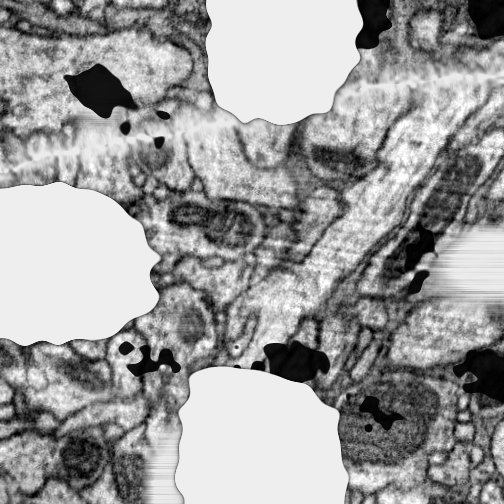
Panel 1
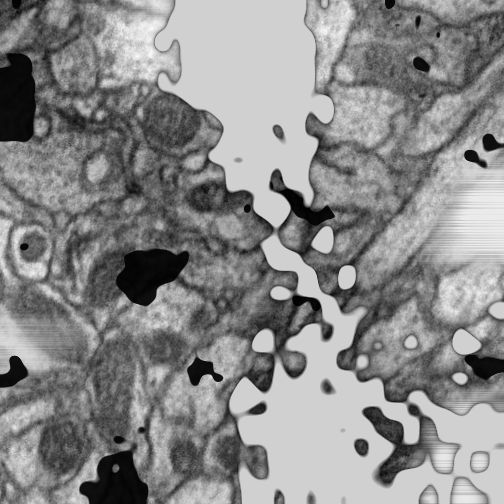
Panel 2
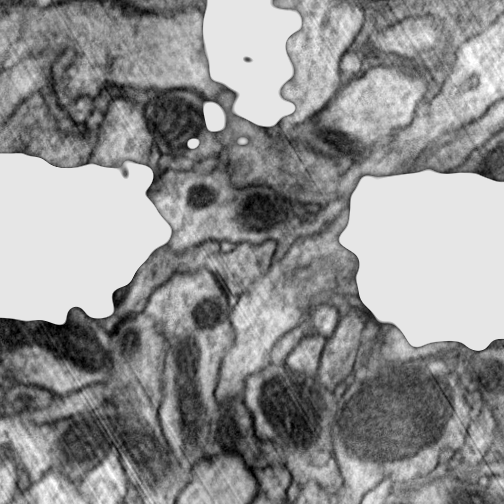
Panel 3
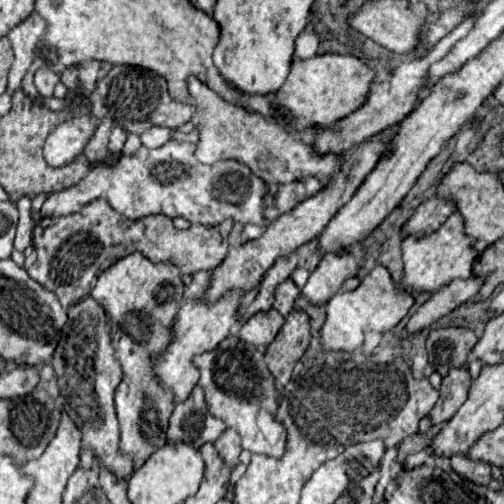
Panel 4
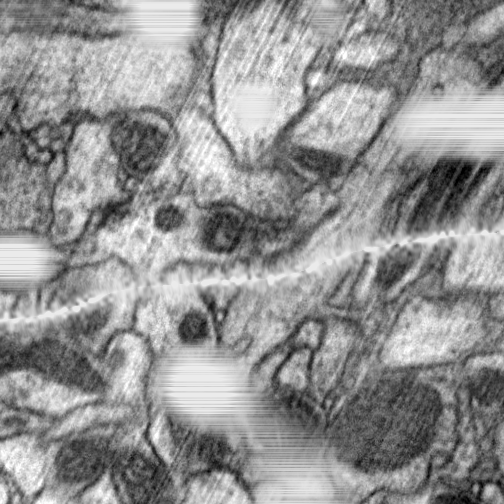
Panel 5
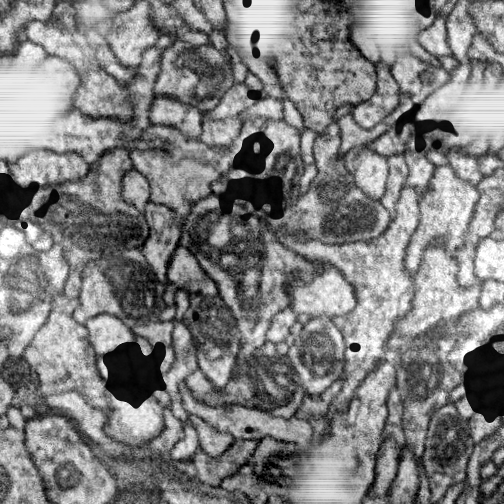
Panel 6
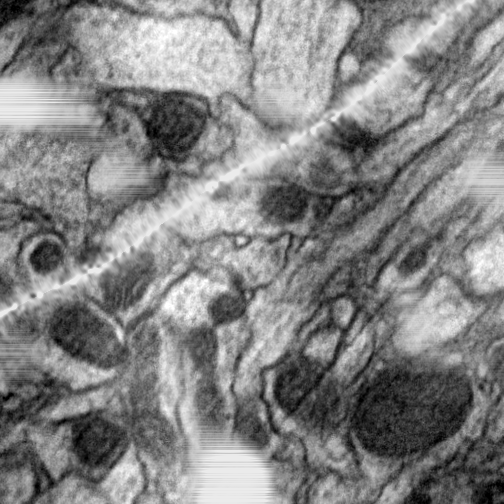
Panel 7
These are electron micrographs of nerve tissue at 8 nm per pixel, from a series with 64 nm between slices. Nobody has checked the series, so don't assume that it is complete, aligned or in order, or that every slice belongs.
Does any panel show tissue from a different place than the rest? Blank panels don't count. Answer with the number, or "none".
6

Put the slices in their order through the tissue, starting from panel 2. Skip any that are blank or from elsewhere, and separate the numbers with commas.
2, 4, 7, 3, 5, 1

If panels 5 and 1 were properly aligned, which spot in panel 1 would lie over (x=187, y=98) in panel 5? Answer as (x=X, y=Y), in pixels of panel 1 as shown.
(x=188, y=99)

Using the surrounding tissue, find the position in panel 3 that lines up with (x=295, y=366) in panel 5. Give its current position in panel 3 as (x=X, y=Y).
(x=307, y=353)

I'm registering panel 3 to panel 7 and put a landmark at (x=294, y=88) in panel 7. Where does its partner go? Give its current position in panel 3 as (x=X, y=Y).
(x=294, y=86)

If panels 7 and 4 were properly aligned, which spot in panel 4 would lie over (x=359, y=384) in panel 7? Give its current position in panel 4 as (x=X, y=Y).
(x=296, y=372)

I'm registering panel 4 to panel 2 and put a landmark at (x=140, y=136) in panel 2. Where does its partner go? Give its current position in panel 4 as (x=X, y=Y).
(x=102, y=111)

